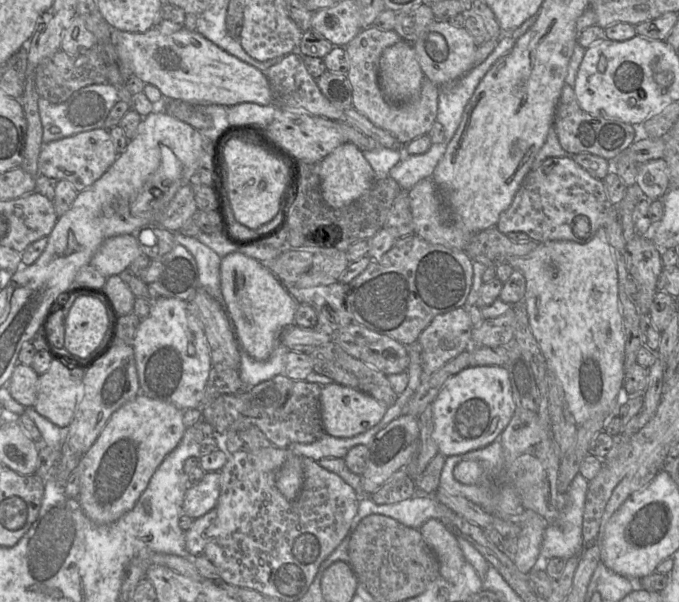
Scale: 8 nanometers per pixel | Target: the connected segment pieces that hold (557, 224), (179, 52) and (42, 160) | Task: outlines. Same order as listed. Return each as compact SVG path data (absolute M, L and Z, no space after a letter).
M571 157L546 159L536 170L530 170L516 192L510 206L501 213L497 228L503 234L524 232L538 243L548 241L575 241L584 243L602 227L617 220L616 206L606 194L602 180L591 176Z
M154 28L139 33L112 30L111 43L115 47L118 59L131 70L132 75L146 84L156 86L166 100L225 107L243 102L263 106L273 104L273 94L265 73L229 54L197 31L182 28L172 34L162 34Z
M99 128L43 144L38 157L38 172L48 178L67 180L81 192L100 179L117 157L109 130Z

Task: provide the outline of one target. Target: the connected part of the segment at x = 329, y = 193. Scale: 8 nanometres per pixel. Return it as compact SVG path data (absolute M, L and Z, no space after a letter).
M348 141L342 143L317 164L322 198L333 208L344 207L357 200L376 180L375 173L363 152Z

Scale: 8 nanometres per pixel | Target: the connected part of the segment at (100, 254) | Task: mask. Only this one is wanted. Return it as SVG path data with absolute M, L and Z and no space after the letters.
M133 234L113 236L100 245L90 265L108 278L120 275L142 254Z

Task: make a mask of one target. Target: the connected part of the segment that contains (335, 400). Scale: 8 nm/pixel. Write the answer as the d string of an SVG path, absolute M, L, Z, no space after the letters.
M338 383L322 386L321 417L325 432L337 438L349 438L366 432L383 418L388 407L372 396Z

